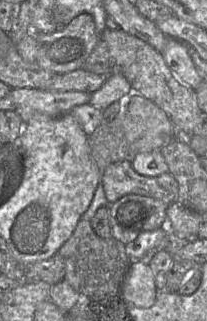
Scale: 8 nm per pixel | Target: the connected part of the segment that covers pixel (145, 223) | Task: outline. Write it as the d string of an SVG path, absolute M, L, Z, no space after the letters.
M148 196L121 197L109 204L112 237L126 245L142 232L167 228L167 208L164 202Z

